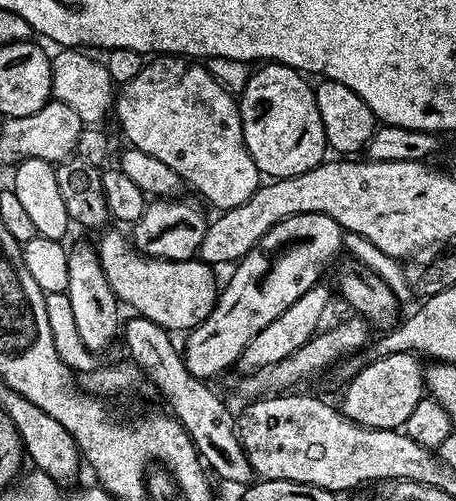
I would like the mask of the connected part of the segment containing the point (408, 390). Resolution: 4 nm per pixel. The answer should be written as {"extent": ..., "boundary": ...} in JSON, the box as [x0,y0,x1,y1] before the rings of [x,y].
{"extent":[341,351,425,430],"boundary":[[[398,351],[366,364],[346,384],[341,410],[353,422],[371,429],[393,430],[406,424],[409,413],[425,398],[424,368],[414,354]]]}

